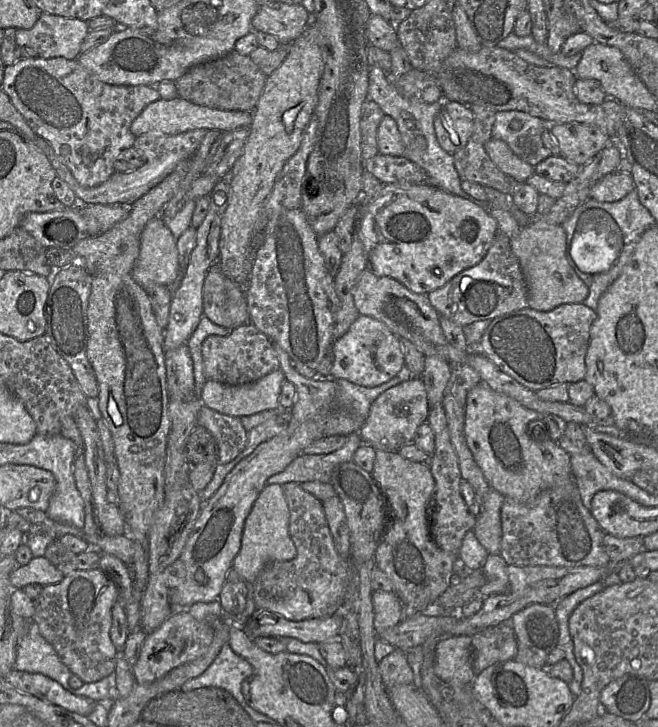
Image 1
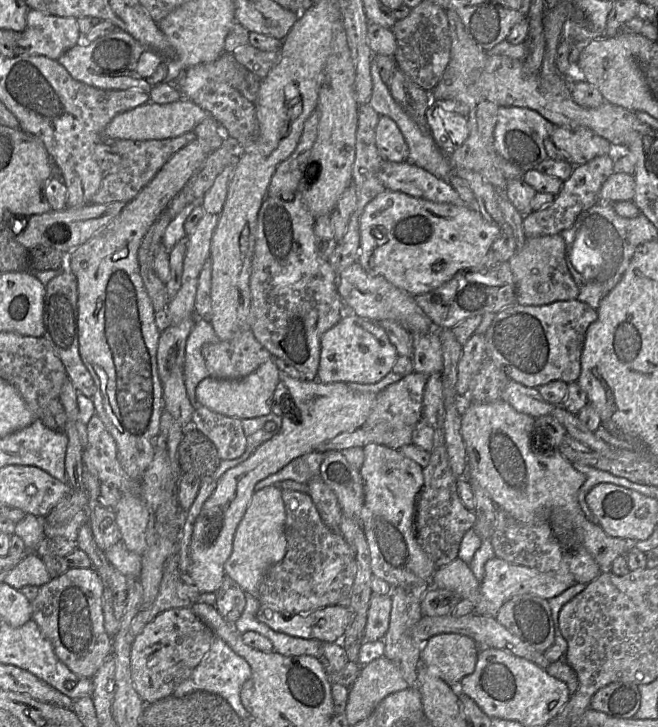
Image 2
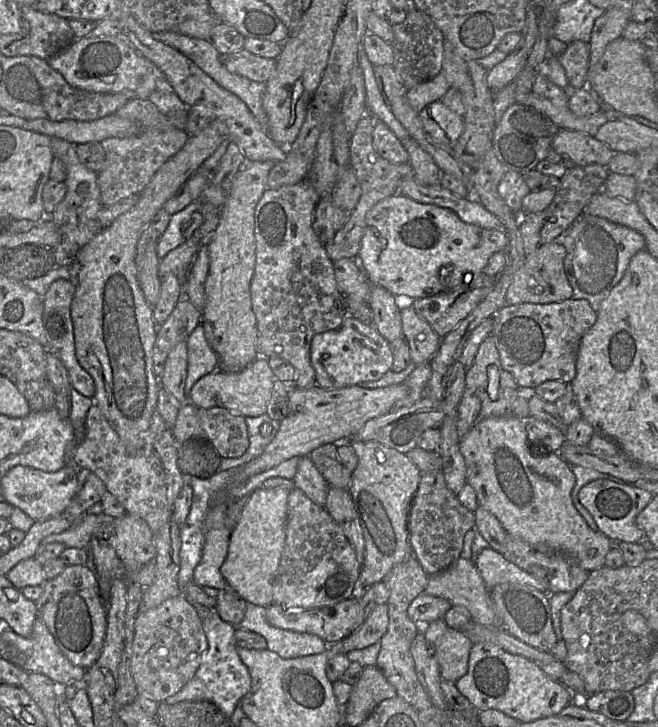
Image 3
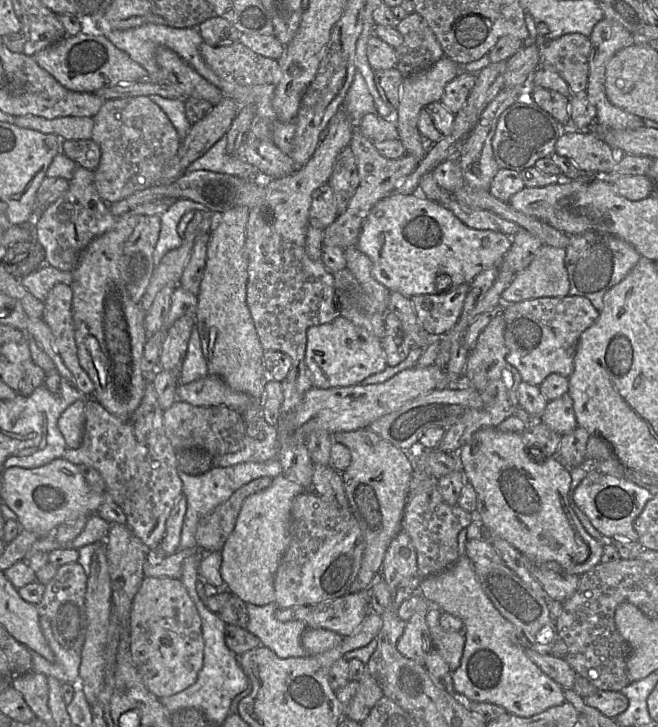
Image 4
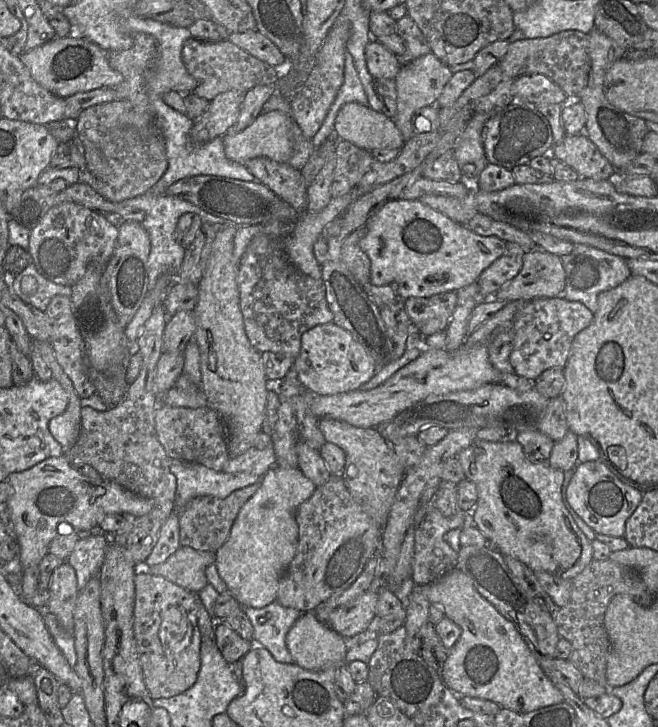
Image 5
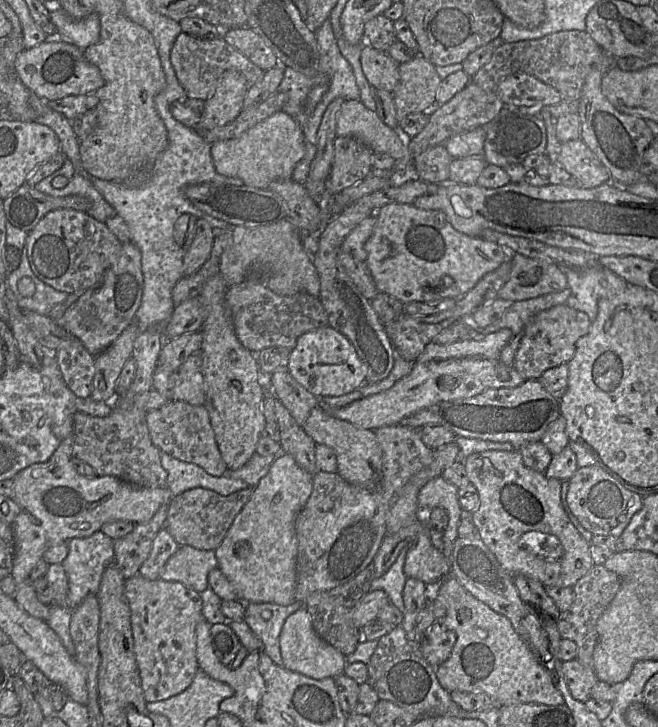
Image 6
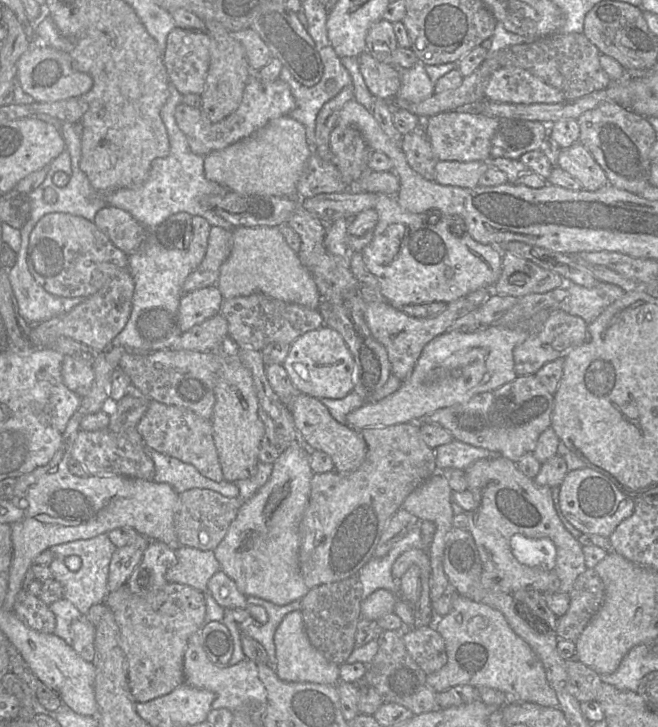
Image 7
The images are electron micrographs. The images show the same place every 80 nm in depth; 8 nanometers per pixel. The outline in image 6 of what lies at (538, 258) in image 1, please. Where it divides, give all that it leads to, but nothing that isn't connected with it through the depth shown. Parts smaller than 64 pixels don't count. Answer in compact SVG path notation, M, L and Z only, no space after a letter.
M509 253L509 279L498 292L498 297L513 302L560 292L567 288L563 267L532 259L519 253Z

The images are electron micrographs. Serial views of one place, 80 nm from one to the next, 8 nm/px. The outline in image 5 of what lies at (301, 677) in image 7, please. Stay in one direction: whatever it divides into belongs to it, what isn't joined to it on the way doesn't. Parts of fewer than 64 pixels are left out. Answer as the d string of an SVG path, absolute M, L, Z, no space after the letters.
M302 612L286 635L293 662L310 671L346 663L349 641L322 624L313 612Z

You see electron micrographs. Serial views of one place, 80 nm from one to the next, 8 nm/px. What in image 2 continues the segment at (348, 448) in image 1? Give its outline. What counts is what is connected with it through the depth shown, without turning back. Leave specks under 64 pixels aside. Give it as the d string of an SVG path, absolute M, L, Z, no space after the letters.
M313 451L304 454L287 464L280 471L266 477L255 485L255 490L261 490L270 485L277 485L285 480L307 483L320 476L320 466L325 457L325 452Z

